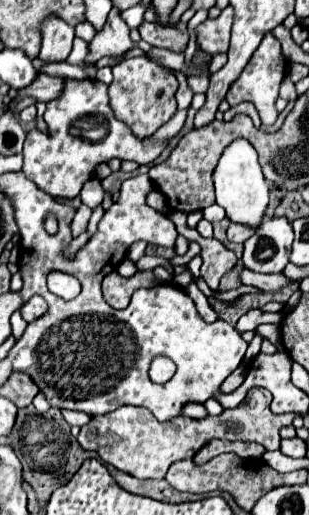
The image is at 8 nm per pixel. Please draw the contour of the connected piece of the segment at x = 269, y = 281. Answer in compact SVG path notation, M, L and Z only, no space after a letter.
M243 269L241 281L243 281L243 285L251 285L261 291L281 291L283 287L289 287L293 283L291 279L285 279L283 273L265 275L265 273L253 273L249 269Z

